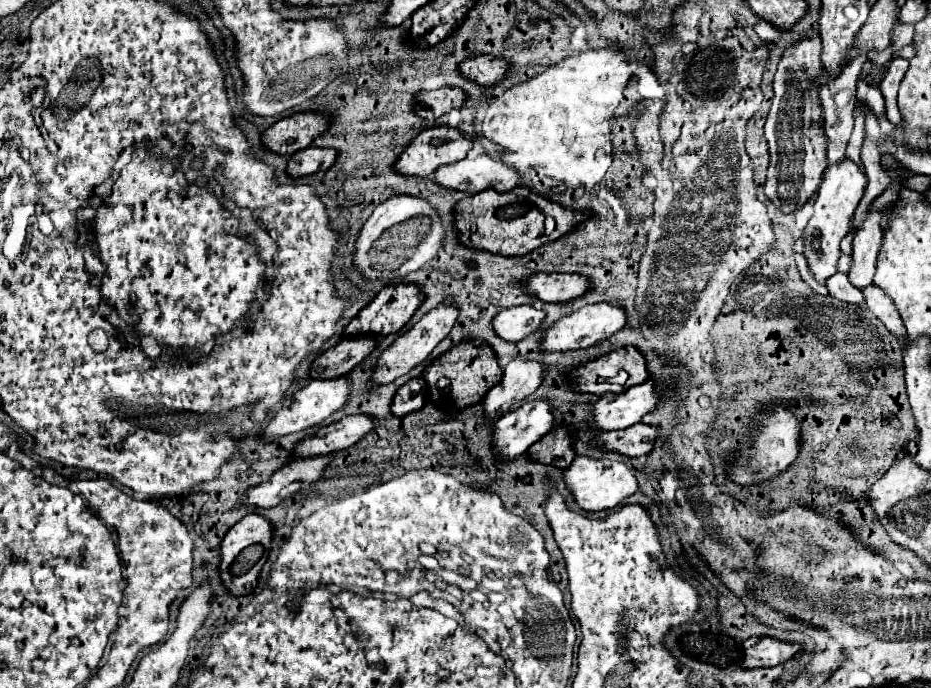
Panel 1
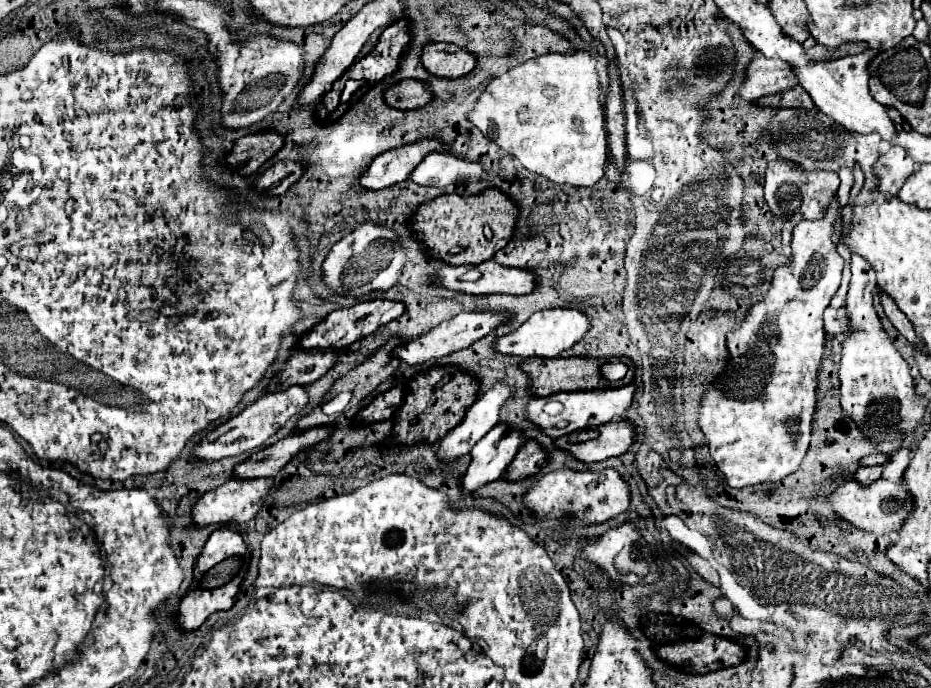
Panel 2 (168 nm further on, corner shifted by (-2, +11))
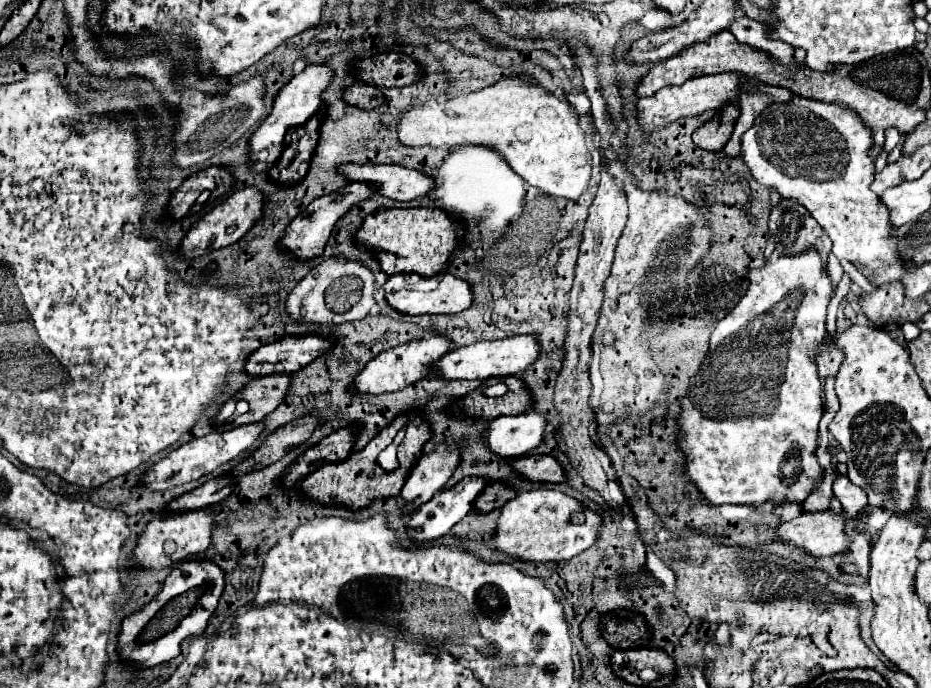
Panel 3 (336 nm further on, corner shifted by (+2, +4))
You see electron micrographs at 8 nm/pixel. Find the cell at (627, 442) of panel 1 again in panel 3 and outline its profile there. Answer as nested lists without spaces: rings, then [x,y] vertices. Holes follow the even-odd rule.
[[[531,455],[519,461],[511,461],[511,465],[531,481],[545,481],[545,483],[563,483],[567,481],[567,473],[561,463],[553,455]]]

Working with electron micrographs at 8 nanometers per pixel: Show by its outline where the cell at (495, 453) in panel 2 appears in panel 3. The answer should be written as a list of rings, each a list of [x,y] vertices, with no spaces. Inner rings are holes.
[[[471,475],[471,477],[465,477],[461,479],[457,485],[453,485],[451,489],[443,489],[439,491],[429,503],[421,505],[417,509],[417,513],[413,515],[411,523],[409,523],[409,537],[415,539],[415,541],[433,541],[433,539],[439,539],[443,537],[445,533],[451,531],[451,527],[463,519],[475,505],[475,499],[483,493],[483,489],[489,485],[489,477],[479,477],[479,475]]]

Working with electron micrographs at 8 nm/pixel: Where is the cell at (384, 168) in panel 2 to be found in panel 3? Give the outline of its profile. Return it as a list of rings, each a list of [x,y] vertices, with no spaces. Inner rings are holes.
[[[351,181],[351,183],[343,185],[341,189],[337,189],[335,193],[329,193],[329,195],[323,195],[323,197],[315,199],[299,217],[295,217],[291,221],[291,225],[287,227],[285,237],[281,241],[281,247],[287,247],[289,251],[293,251],[301,261],[321,255],[335,223],[343,217],[343,213],[347,213],[359,201],[369,199],[373,193],[375,193],[375,185],[369,185],[369,183],[363,183],[363,181]]]

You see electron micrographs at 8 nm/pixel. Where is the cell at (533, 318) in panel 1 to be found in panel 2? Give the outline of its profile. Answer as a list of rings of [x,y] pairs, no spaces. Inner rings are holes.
[[[461,312],[459,316],[455,316],[451,320],[445,320],[439,326],[431,328],[427,334],[421,334],[421,336],[417,336],[413,340],[407,340],[407,342],[399,344],[397,350],[393,350],[393,358],[401,360],[407,366],[417,366],[417,364],[423,364],[427,360],[437,360],[437,358],[449,356],[449,354],[453,354],[457,350],[463,350],[463,348],[471,346],[475,340],[491,334],[503,322],[507,322],[507,314],[495,316],[491,312]]]

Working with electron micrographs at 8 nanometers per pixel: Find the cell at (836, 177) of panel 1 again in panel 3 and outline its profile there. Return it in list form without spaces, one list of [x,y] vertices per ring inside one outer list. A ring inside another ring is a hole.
[[[811,245],[795,255],[783,255],[775,263],[765,263],[761,269],[753,269],[749,273],[749,289],[745,297],[737,303],[737,307],[717,323],[715,331],[711,333],[711,347],[709,353],[699,369],[699,373],[691,379],[687,393],[683,395],[683,411],[679,419],[681,427],[681,441],[679,449],[687,455],[687,475],[689,479],[697,485],[697,489],[705,495],[705,499],[711,505],[723,505],[723,503],[737,503],[737,505],[763,505],[767,501],[805,501],[807,495],[813,489],[815,479],[821,475],[821,465],[817,457],[813,455],[815,451],[815,441],[817,441],[817,425],[823,415],[823,401],[821,401],[821,379],[815,369],[815,355],[823,343],[825,331],[825,311],[833,295],[833,281],[829,277],[829,271],[825,269],[819,251]]]

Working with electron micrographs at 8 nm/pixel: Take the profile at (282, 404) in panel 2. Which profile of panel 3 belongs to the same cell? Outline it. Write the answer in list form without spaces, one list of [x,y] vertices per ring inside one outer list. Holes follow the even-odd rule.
[[[261,421],[261,423],[253,423],[253,425],[241,425],[241,427],[235,427],[235,429],[229,429],[229,431],[221,431],[221,433],[215,431],[215,433],[203,435],[199,439],[191,439],[189,443],[181,445],[179,449],[171,451],[167,457],[163,457],[159,463],[155,463],[149,469],[149,473],[141,479],[141,483],[147,485],[153,491],[165,491],[165,489],[171,489],[171,487],[177,487],[177,485],[191,483],[195,479],[215,471],[223,463],[235,459],[243,451],[247,451],[259,439],[263,429],[265,429],[265,423]]]

